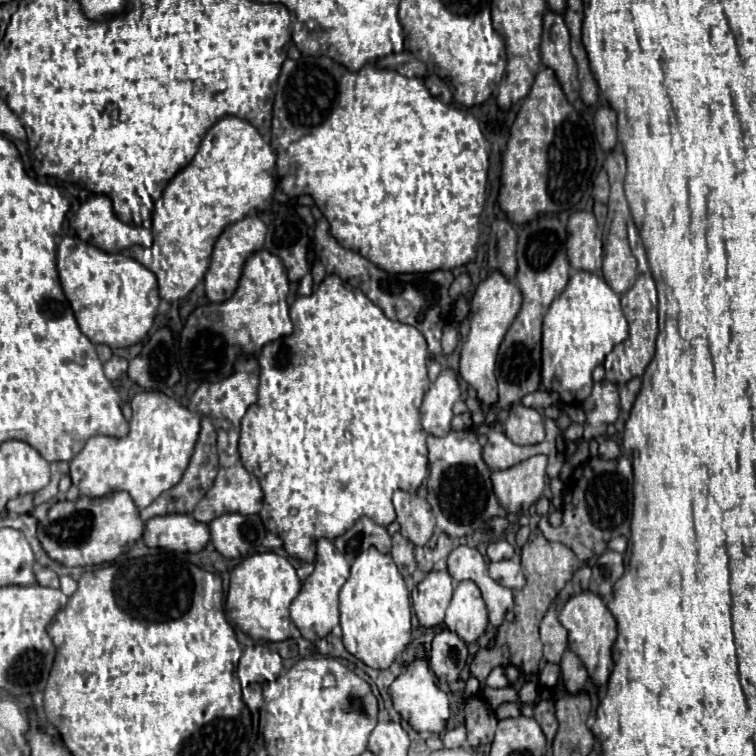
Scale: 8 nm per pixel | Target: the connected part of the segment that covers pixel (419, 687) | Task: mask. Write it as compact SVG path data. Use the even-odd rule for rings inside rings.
M422 646L418 650L418 654L416 654L416 660L406 666L406 674L400 674L390 684L390 696L392 696L396 712L402 716L402 720L406 720L412 726L412 730L432 732L432 734L444 732L446 720L450 718L450 700L448 700L446 692L442 692L436 686L434 672L428 666L428 660L426 660L426 654L424 654Z

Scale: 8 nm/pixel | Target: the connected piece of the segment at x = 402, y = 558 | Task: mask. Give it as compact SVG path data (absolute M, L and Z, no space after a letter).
M402 534L392 536L392 558L396 566L400 568L402 576L412 576L416 570L416 560L414 560L414 544L406 540Z

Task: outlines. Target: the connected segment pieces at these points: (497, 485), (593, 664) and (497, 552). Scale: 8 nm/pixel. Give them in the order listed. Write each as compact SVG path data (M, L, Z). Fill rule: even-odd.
M532 456L508 470L492 472L496 498L504 510L528 510L544 490L546 456Z
M580 592L572 596L560 612L560 624L568 630L568 648L580 656L588 668L588 676L596 686L606 686L612 670L612 644L616 640L616 620L606 608L604 600L594 592Z
M492 542L488 546L488 552L486 554L488 554L490 560L504 560L504 558L512 558L514 548L508 542Z

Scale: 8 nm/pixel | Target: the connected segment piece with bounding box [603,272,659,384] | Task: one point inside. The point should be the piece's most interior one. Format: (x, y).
(629, 359)

